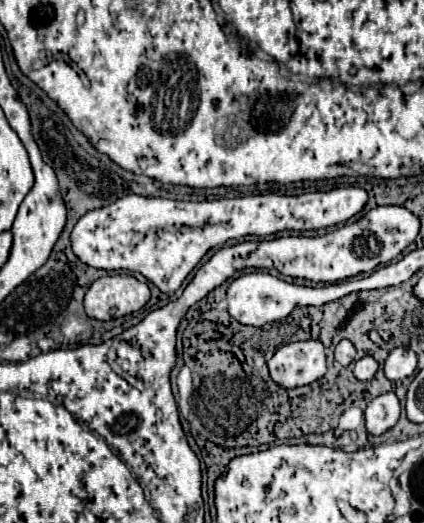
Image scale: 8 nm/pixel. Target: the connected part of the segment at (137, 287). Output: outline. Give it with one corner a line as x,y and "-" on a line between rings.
106,275
96,279
86,297
86,315
98,321
112,321
140,311
150,299
150,289
132,275

